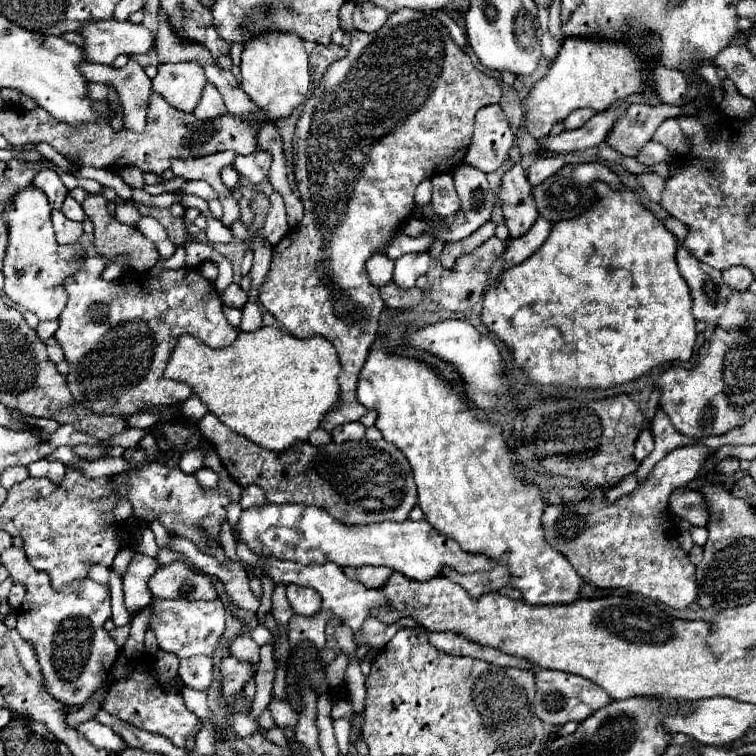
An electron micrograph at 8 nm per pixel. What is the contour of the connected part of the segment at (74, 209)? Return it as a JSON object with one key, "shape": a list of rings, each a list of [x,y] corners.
{"shape":[[[70,195],[64,199],[64,203],[62,203],[62,213],[68,217],[68,219],[72,219],[72,221],[84,221],[86,219],[86,213],[82,211],[82,205],[78,203],[78,201],[74,201]]]}

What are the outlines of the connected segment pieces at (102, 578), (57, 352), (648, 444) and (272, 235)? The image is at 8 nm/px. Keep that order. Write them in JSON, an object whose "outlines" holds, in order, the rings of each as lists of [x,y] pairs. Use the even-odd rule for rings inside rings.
{"outlines":[[[[92,565],[90,567],[90,579],[104,585],[106,589],[110,589],[110,571],[102,565]]],[[[54,337],[46,339],[46,347],[48,347],[48,357],[50,357],[54,363],[60,363],[60,361],[64,359],[64,353],[62,353],[62,349],[60,349],[60,345],[58,345],[58,341],[56,341]]],[[[644,429],[636,441],[636,449],[634,449],[634,459],[636,461],[644,461],[654,449],[654,437],[648,429]]],[[[273,192],[270,200],[271,208],[264,222],[262,235],[275,246],[289,233],[290,227],[281,195]]]]}

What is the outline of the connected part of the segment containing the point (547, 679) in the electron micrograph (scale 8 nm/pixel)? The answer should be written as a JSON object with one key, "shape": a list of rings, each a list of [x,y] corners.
{"shape":[[[540,669],[536,671],[536,715],[550,725],[564,725],[568,721],[576,721],[582,723],[584,719],[588,719],[594,711],[606,707],[612,697],[598,687],[596,683],[592,683],[590,679],[584,679],[580,675],[570,675],[570,673],[562,673],[562,671],[552,671],[552,669]]]}

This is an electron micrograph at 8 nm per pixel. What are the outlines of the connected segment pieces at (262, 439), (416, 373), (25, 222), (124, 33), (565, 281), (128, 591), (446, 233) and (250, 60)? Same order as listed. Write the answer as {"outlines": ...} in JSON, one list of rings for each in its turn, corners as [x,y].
{"outlines":[[[[262,327],[254,333],[240,331],[238,339],[224,349],[212,349],[190,335],[182,335],[174,345],[164,377],[186,383],[192,389],[192,395],[200,397],[208,411],[222,419],[230,429],[266,449],[284,451],[292,441],[306,441],[308,435],[320,427],[324,415],[338,403],[338,373],[340,363],[336,351],[326,339],[296,339],[276,327]]],[[[376,339],[360,373],[358,401],[366,409],[378,411],[376,427],[382,431],[382,437],[394,443],[408,459],[418,485],[418,505],[424,511],[426,521],[430,521],[438,533],[458,541],[460,547],[468,553],[484,553],[494,561],[500,561],[508,555],[508,565],[496,565],[492,571],[462,575],[446,569],[444,575],[462,585],[472,597],[480,597],[502,587],[514,587],[522,591],[522,599],[530,605],[576,601],[584,579],[570,567],[562,553],[554,551],[546,543],[540,523],[546,501],[542,499],[542,493],[536,485],[526,485],[516,477],[512,451],[508,449],[500,427],[478,421],[472,409],[468,409],[466,403],[462,403],[460,397],[456,397],[440,377],[436,377],[434,369],[408,357],[392,357],[378,347],[380,343],[382,339]]],[[[30,185],[20,191],[8,205],[4,223],[8,227],[8,247],[4,255],[4,293],[10,301],[16,301],[26,311],[38,315],[40,321],[58,319],[66,305],[66,289],[64,279],[76,273],[84,259],[86,251],[80,243],[76,245],[60,245],[56,243],[52,221],[50,221],[50,203],[44,191]]],[[[92,21],[82,29],[86,37],[86,61],[112,65],[118,55],[148,53],[154,47],[152,31],[130,21]]],[[[594,181],[592,189],[596,193],[596,203],[586,209],[578,219],[570,221],[558,221],[552,225],[552,233],[548,235],[546,243],[524,263],[510,267],[500,275],[500,279],[490,285],[490,289],[484,293],[484,309],[482,309],[482,323],[496,333],[514,353],[516,363],[530,375],[530,379],[536,385],[566,385],[566,387],[580,387],[580,389],[608,389],[616,387],[628,381],[634,381],[648,373],[652,367],[658,367],[668,361],[688,361],[694,351],[694,343],[698,337],[696,331],[696,319],[692,317],[692,295],[688,289],[688,283],[678,271],[676,265],[676,249],[678,239],[656,219],[656,215],[640,203],[632,187],[618,187],[612,189],[602,181]]],[[[136,553],[128,573],[124,575],[124,601],[126,609],[144,609],[152,601],[152,593],[148,589],[148,577],[158,569],[158,561],[154,557],[146,557]]],[[[462,165],[456,175],[454,175],[454,185],[456,185],[456,191],[460,195],[460,211],[456,213],[456,221],[452,225],[432,225],[428,223],[426,219],[408,219],[408,223],[404,223],[404,233],[410,235],[410,237],[420,237],[424,233],[432,233],[434,239],[440,239],[440,241],[460,241],[464,237],[468,237],[470,233],[474,233],[478,227],[482,227],[490,215],[492,215],[492,209],[494,209],[494,197],[496,193],[490,189],[488,181],[486,181],[486,173],[484,171],[478,171],[470,165]]],[[[270,31],[266,35],[246,41],[242,51],[240,77],[244,93],[258,107],[262,107],[272,119],[290,115],[290,111],[306,99],[310,87],[308,55],[304,49],[304,41],[294,33],[282,33],[282,31]]]]}

